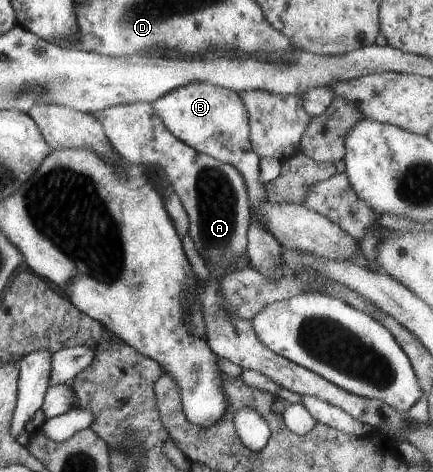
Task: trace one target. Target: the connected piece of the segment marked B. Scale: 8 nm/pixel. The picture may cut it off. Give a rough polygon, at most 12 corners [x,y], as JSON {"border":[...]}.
{"border":[[189,82],[151,106],[175,138],[266,199],[236,92]]}

